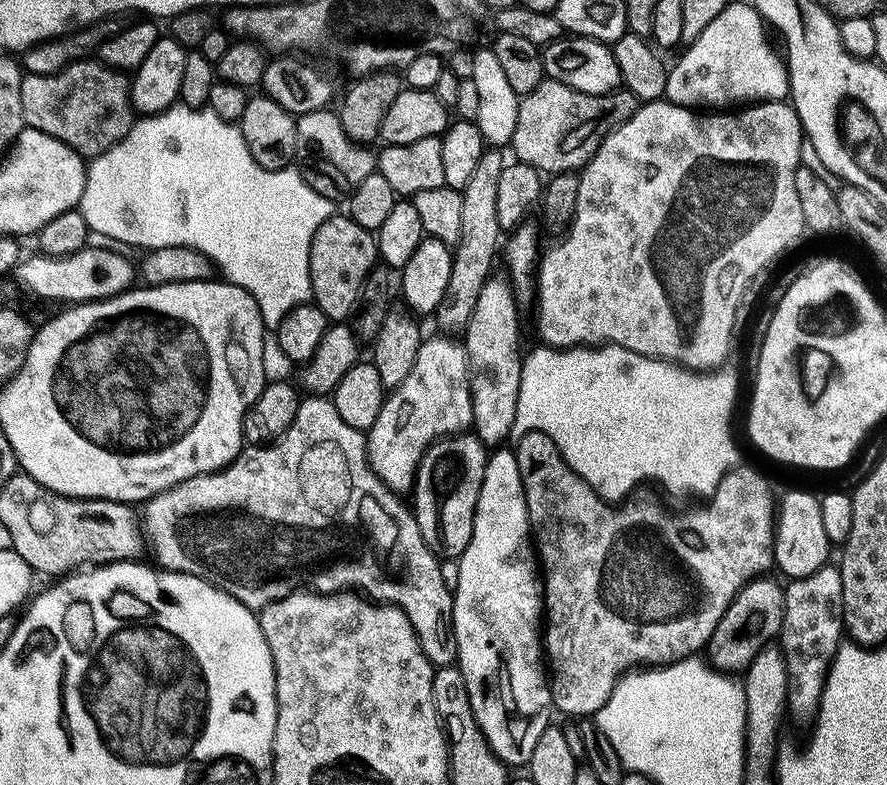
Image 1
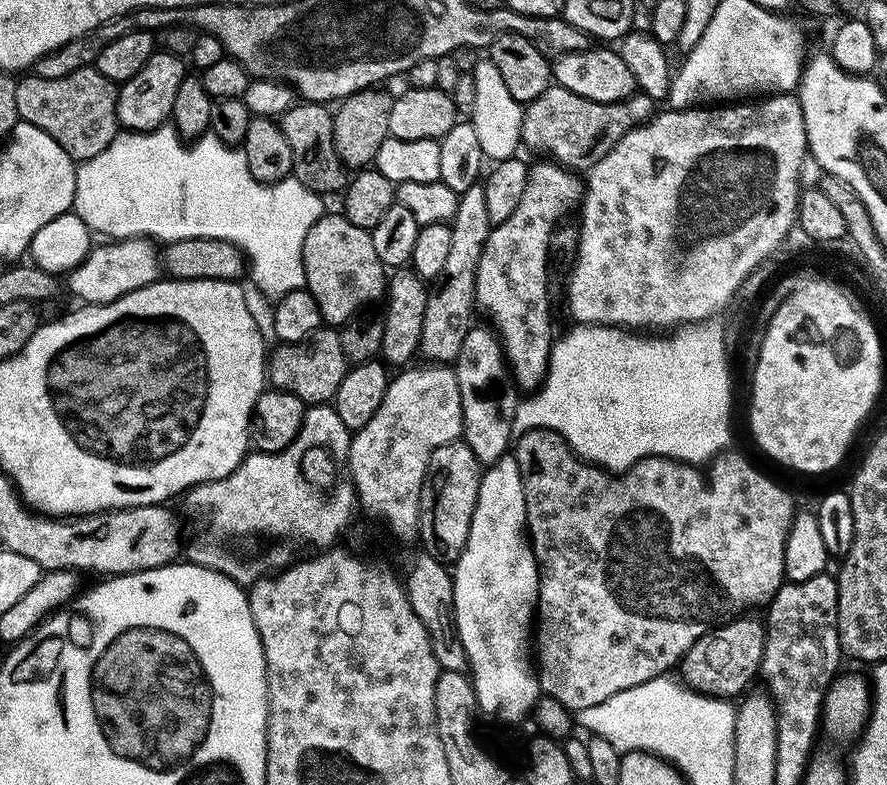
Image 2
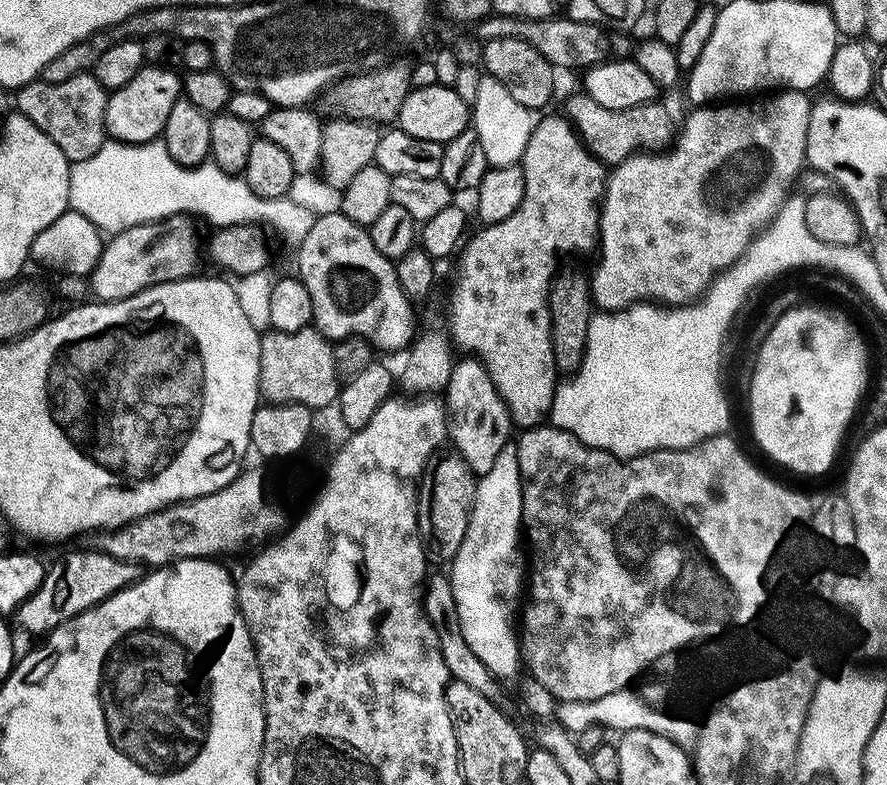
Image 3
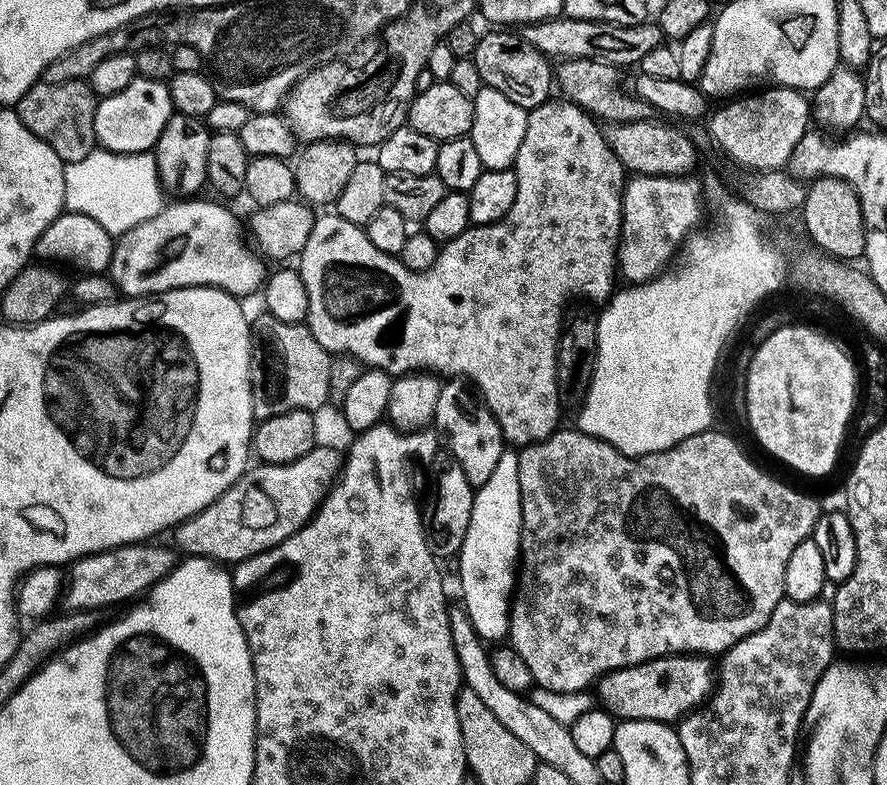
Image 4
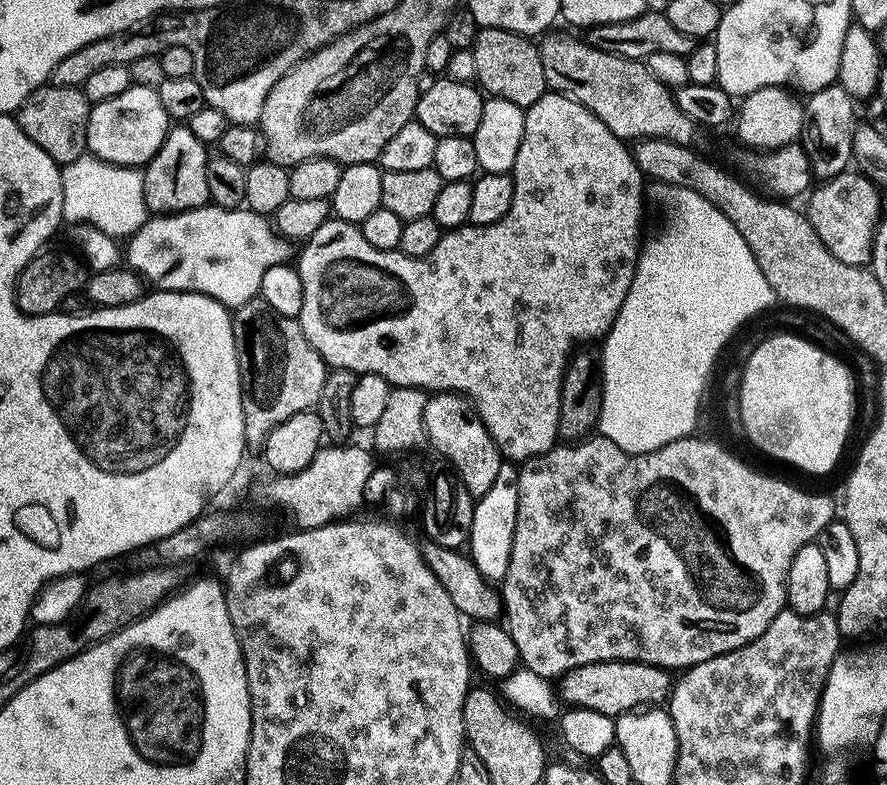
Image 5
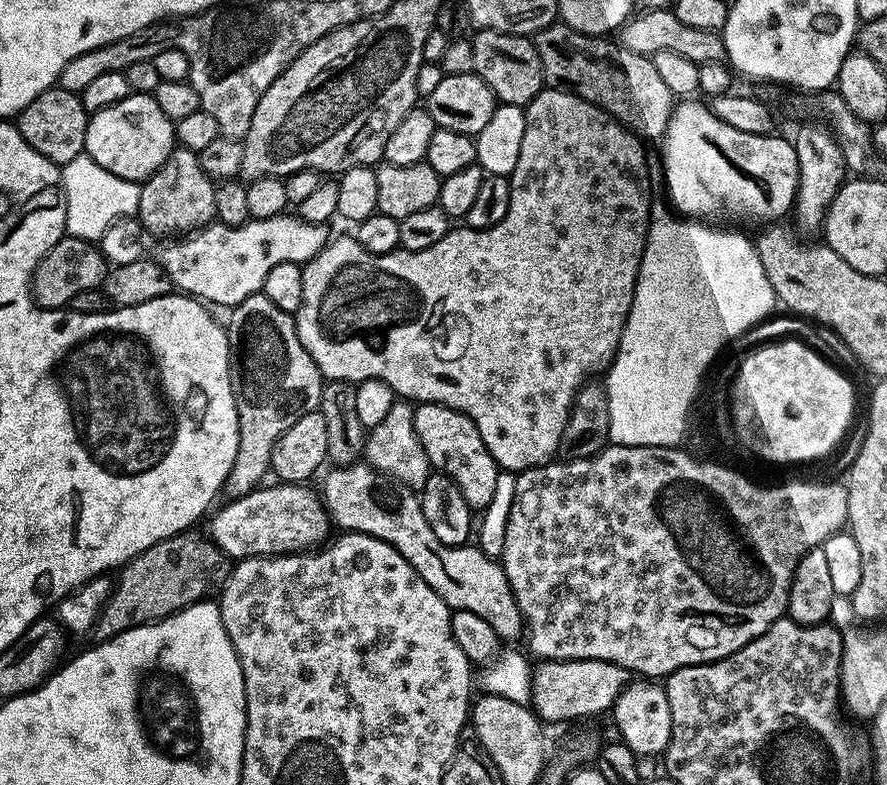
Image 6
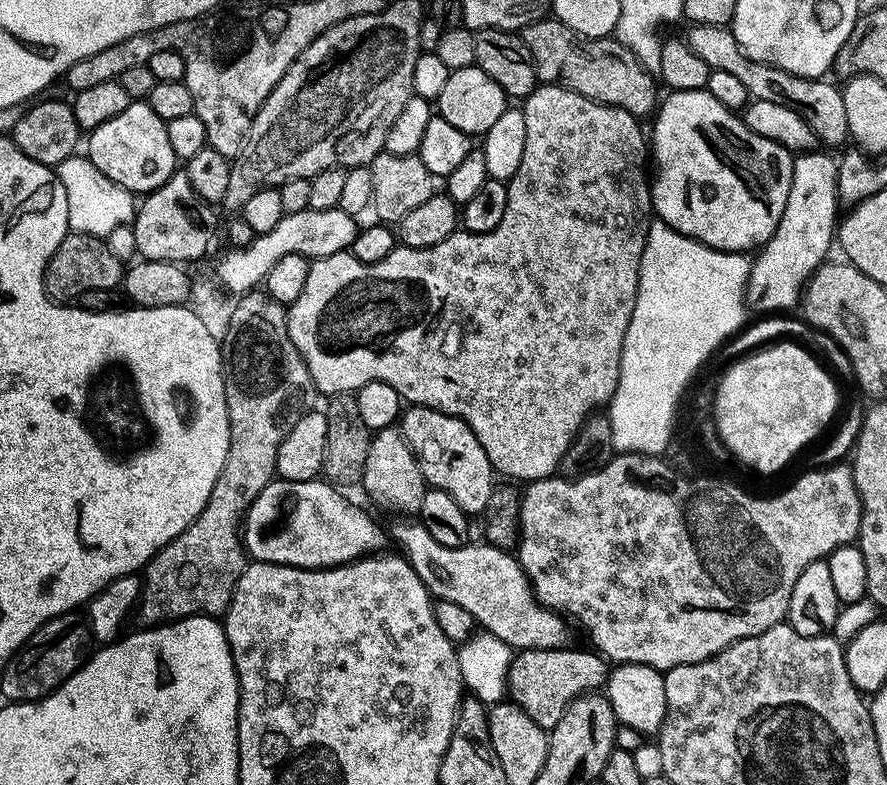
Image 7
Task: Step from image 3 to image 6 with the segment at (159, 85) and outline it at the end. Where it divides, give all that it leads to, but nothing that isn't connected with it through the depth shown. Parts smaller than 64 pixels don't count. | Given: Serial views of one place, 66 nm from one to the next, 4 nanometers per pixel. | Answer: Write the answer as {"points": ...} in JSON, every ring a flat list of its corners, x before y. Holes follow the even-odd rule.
{"points":[[133,94,126,98,126,102,118,102,118,106,97,112,89,119,84,151,102,170,143,185,145,180,166,166,177,147,176,124,162,114,162,106,158,106,155,95]]}

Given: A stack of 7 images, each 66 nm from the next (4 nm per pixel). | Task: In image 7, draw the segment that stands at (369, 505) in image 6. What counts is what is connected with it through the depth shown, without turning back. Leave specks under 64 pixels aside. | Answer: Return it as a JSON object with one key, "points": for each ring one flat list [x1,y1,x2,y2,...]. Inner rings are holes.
{"points":[[411,519,401,520,404,521,394,525,392,532,390,528,391,539,401,548,397,549,433,597,462,607,487,635,497,636,513,650,529,652,535,648,564,648,569,643,565,617,537,600,528,575,511,551,487,542,447,548,442,542,434,542,434,534,430,534,422,522,411,524,408,521]]}

